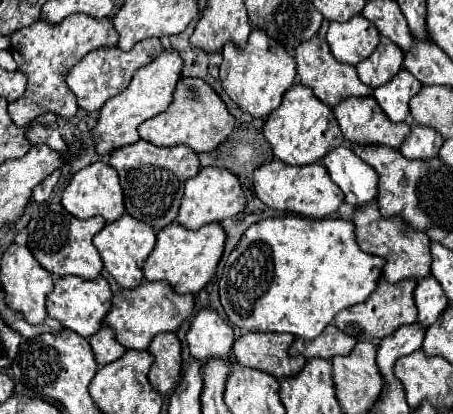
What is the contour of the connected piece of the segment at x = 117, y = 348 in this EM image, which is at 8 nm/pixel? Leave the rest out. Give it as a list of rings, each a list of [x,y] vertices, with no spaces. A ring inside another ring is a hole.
[[[103,325],[99,333],[89,337],[89,343],[95,351],[95,359],[97,359],[99,367],[119,359],[127,351],[123,345],[119,345],[119,341],[115,339],[115,331],[111,331],[111,327],[107,327],[107,325]]]

